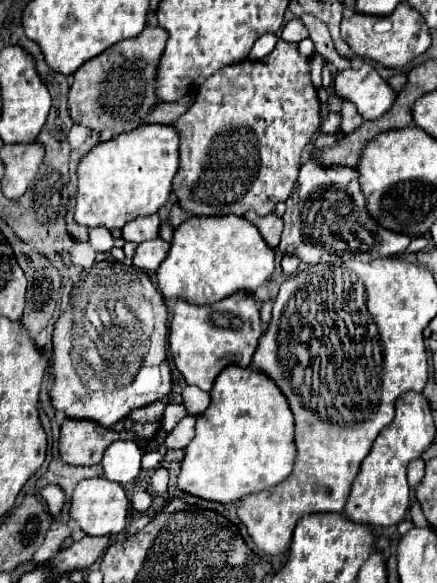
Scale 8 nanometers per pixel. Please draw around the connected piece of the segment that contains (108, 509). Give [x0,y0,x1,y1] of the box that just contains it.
[69,477,129,535]

